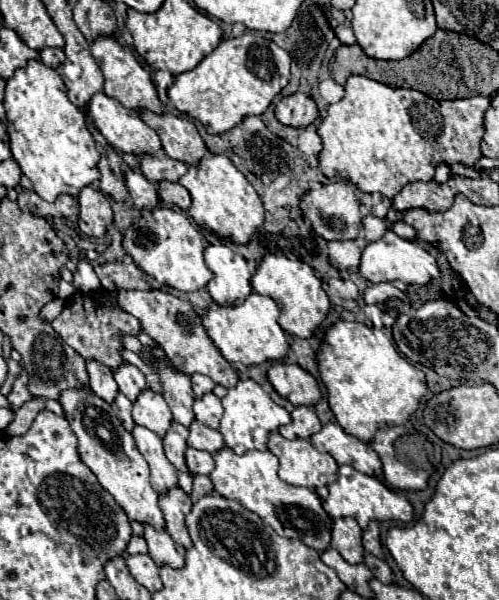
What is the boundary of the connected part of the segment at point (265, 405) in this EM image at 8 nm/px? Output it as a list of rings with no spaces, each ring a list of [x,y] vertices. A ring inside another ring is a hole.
[[[251,378],[239,380],[237,386],[229,388],[227,396],[221,402],[225,408],[225,414],[221,418],[219,432],[223,434],[225,446],[231,448],[239,456],[249,452],[249,450],[267,450],[267,436],[271,432],[275,432],[279,426],[291,422],[289,412],[283,406],[275,404],[269,398],[269,394]]]

